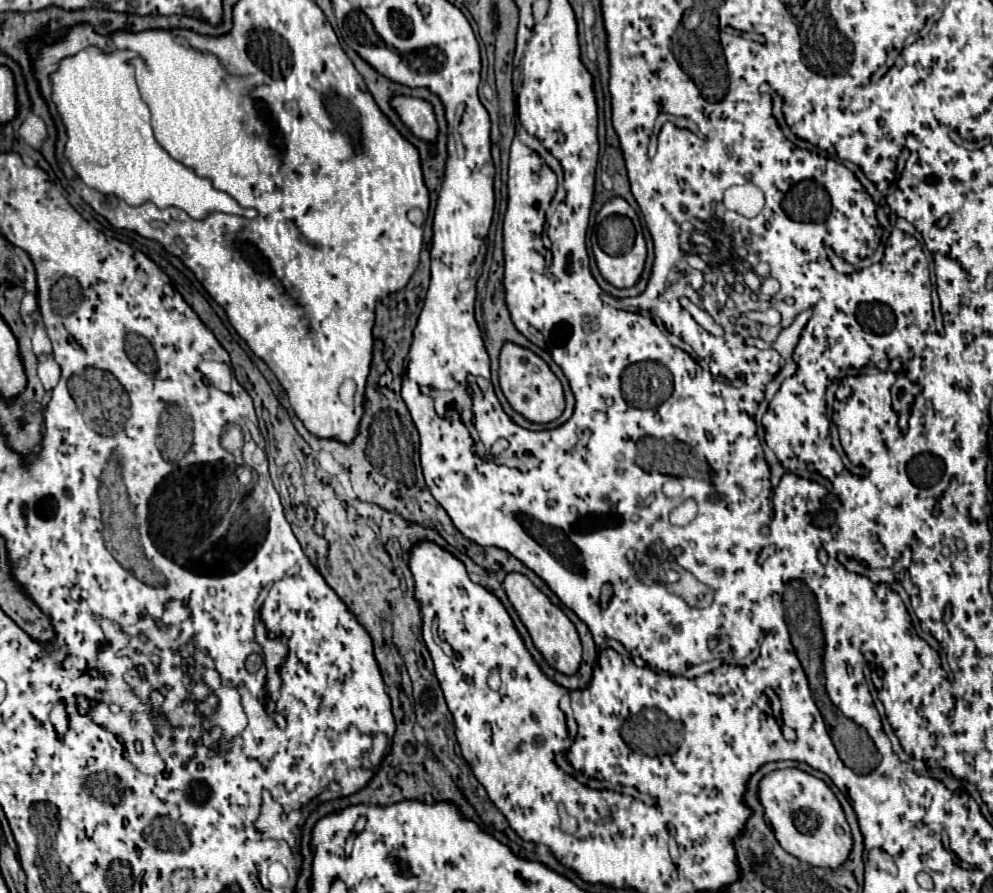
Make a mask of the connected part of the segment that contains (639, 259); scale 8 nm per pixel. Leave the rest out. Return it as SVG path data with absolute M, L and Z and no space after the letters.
M640 227L636 229L636 241L634 247L630 249L630 253L624 255L608 255L604 253L596 241L592 241L592 251L596 257L596 265L600 269L600 275L614 287L632 287L638 279L640 273L644 269L644 261L646 261L646 243L642 237Z

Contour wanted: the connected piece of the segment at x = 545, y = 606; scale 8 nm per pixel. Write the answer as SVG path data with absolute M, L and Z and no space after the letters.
M510 573L504 579L504 589L520 621L528 629L534 641L534 647L542 653L546 663L564 675L576 675L580 669L580 661L582 661L582 645L580 645L580 639L578 639L578 633L572 621L562 613L562 609L552 605L550 599L538 587L534 587L534 583L522 573Z

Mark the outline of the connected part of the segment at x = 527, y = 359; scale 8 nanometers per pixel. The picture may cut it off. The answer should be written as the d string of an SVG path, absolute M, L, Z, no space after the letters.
M506 343L500 353L500 389L514 411L524 415L532 423L550 423L558 419L564 411L564 391L558 377L552 369L542 361L536 353L518 347L514 343Z

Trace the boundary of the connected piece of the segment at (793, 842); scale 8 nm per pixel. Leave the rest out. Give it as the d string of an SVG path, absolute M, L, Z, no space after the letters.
M800 769L772 771L770 775L766 775L760 781L760 801L766 809L766 813L764 813L766 823L774 829L774 835L780 841L782 849L788 851L790 855L794 855L800 861L806 861L814 867L824 867L824 869L838 869L848 859L848 855L852 851L852 831L850 831L850 825L846 821L840 801L836 799L832 789L822 779L816 779Z

